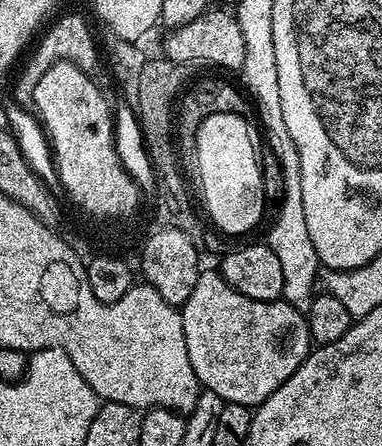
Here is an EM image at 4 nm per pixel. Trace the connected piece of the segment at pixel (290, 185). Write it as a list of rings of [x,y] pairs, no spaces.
[[[262,99],[252,100],[253,110],[258,117],[258,123],[264,131],[264,139],[268,149],[280,164],[284,199],[282,207],[272,225],[266,242],[276,257],[279,258],[283,270],[284,289],[282,299],[291,304],[296,310],[305,314],[311,308],[311,301],[316,294],[316,277],[320,272],[319,255],[315,245],[308,236],[308,225],[304,216],[303,189],[301,188],[300,155],[296,149],[295,139],[288,131],[288,121],[284,121],[284,109],[279,107],[262,107]]]

